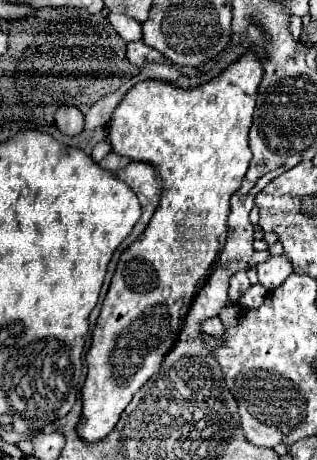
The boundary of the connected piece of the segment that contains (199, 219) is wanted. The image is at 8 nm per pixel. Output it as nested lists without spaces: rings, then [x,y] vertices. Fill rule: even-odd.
[[[247,53],[219,77],[195,89],[177,89],[159,81],[137,83],[113,113],[107,135],[111,149],[117,155],[153,165],[163,183],[163,193],[143,235],[121,255],[93,329],[93,343],[85,357],[89,373],[83,385],[83,415],[77,425],[79,437],[87,443],[97,443],[113,431],[133,395],[161,367],[163,357],[177,341],[181,323],[199,287],[209,277],[207,271],[225,245],[229,199],[239,189],[251,161],[247,135],[261,75],[261,61]]]

